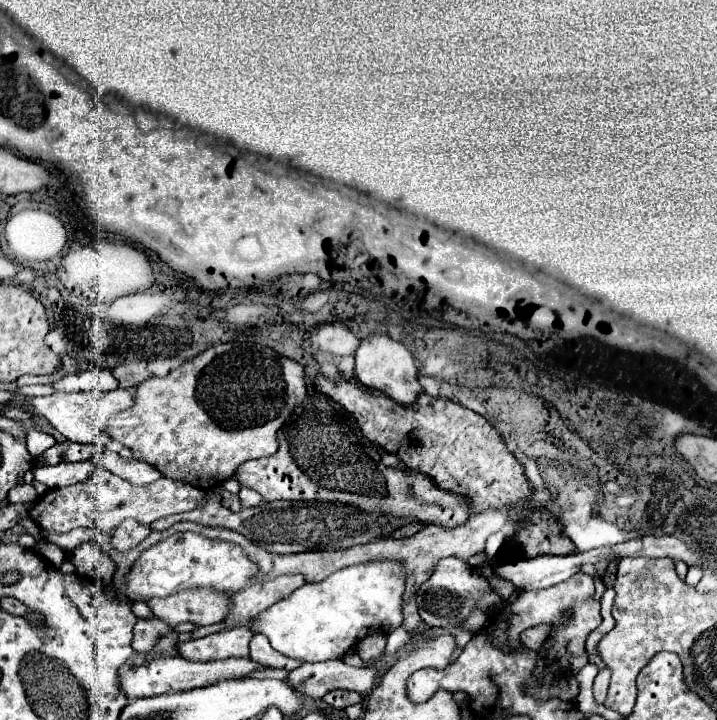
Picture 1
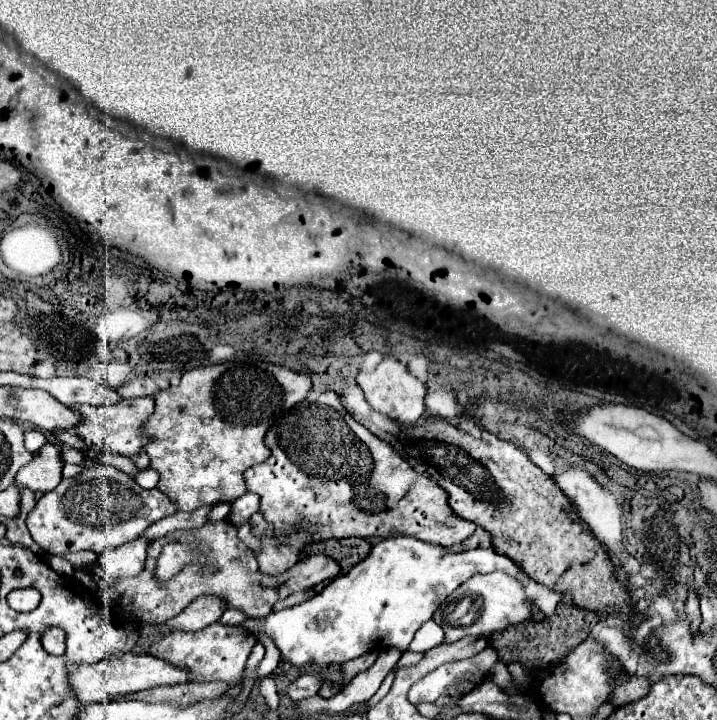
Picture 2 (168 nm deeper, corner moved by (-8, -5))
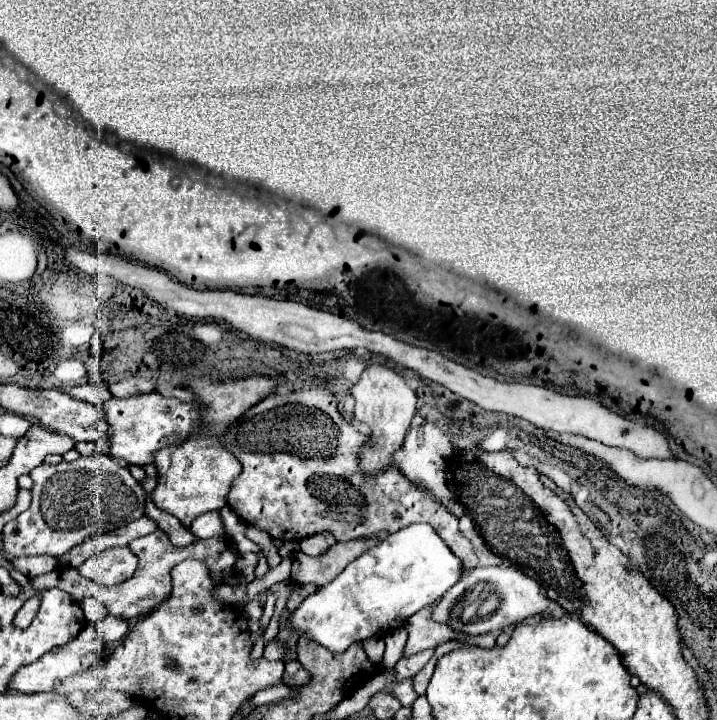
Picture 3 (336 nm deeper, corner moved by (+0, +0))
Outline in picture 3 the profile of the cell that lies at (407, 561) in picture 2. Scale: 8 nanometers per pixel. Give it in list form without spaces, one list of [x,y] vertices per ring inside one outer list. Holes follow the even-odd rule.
[[[412,524],[400,528],[394,534],[388,534],[374,548],[366,550],[360,558],[350,562],[330,584],[320,586],[314,594],[310,594],[294,612],[290,612],[282,626],[298,632],[300,636],[308,636],[316,644],[328,648],[330,652],[344,652],[354,642],[364,642],[368,638],[386,636],[388,632],[406,624],[406,620],[418,610],[432,606],[448,588],[452,588],[464,572],[464,566],[458,556],[446,546],[446,542],[436,534],[436,530],[428,524]]]

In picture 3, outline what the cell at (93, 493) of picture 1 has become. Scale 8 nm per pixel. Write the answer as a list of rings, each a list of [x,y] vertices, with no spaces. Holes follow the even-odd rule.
[[[94,452],[92,456],[80,456],[76,462],[60,462],[58,466],[40,464],[40,468],[34,468],[30,472],[30,478],[34,480],[30,508],[22,512],[16,520],[8,522],[2,532],[2,548],[6,550],[8,558],[36,556],[36,554],[62,556],[64,552],[70,552],[74,546],[82,544],[86,538],[98,532],[110,532],[112,528],[120,528],[122,524],[130,524],[132,520],[144,516],[146,508],[144,488],[110,454]]]

